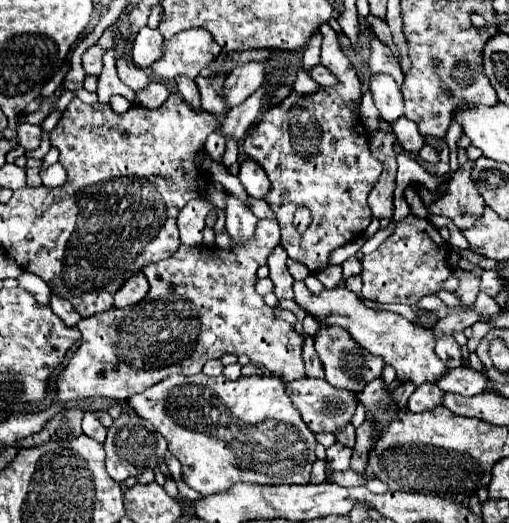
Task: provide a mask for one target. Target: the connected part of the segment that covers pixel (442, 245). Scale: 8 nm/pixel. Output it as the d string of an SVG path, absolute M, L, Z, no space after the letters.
M415 214L405 216L395 234L391 234L375 252L361 258L361 296L379 304L409 304L417 306L423 296L435 296L443 290L445 280L453 274L449 268L449 244L441 238L439 230L427 220Z

